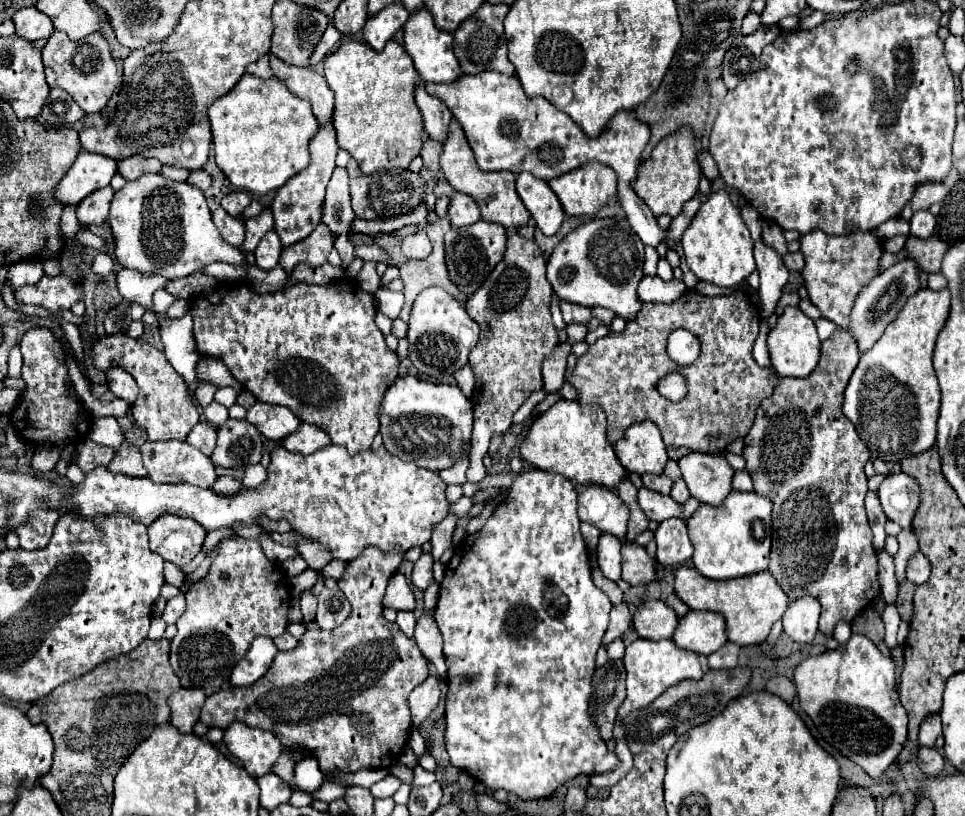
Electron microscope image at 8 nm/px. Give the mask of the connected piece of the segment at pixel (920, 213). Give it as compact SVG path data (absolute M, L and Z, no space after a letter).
M917 210L913 214L913 218L909 220L909 226L911 226L911 236L915 238L929 238L935 233L935 226L937 226L937 218L929 212L929 210Z

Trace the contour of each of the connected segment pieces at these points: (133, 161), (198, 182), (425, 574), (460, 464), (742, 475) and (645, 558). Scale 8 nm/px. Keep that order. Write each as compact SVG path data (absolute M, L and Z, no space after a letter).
M129 156L125 160L117 162L117 172L125 178L125 180L137 180L137 176L147 174L147 172L161 172L161 162L153 160L153 158L145 158L145 156Z
M193 170L193 172L189 174L187 182L189 182L191 186L197 186L199 190L205 192L205 190L211 186L211 176L209 176L205 170Z
M423 554L415 562L413 574L411 574L411 582L419 590L427 590L427 586L433 582L433 556L431 554Z
M471 444L465 446L465 452L461 456L461 460L457 460L457 464L453 464L453 468L449 470L441 470L439 476L445 484L465 484L467 478L465 478L465 472L469 468L469 460L471 460Z
M747 470L735 472L735 476L733 476L733 490L739 490L739 492L751 492L753 490L751 476L749 476Z
M625 544L621 548L623 556L623 580L631 586L645 586L655 580L657 562L645 552L643 546Z

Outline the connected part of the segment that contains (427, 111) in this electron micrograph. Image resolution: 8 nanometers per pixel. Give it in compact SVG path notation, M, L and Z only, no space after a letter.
M417 86L415 100L417 100L417 106L423 114L427 136L437 140L437 142L443 142L447 132L449 132L449 124L453 120L453 114L449 112L449 108L439 98L429 96L423 86Z

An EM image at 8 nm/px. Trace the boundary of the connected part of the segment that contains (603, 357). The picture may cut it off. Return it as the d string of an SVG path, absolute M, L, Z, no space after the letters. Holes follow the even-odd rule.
M687 290L673 304L645 304L637 314L637 320L629 320L623 332L609 334L591 344L589 350L577 358L575 370L565 374L565 380L577 390L577 400L581 404L597 404L603 408L607 416L607 440L611 444L615 444L633 422L651 420L661 430L663 442L667 446L685 446L693 452L719 454L733 440L747 436L761 400L773 394L769 376L775 370L771 366L757 366L751 354L753 342L759 334L759 320L759 310L747 300L743 292L735 292L731 296L703 296L695 290ZM677 328L689 330L701 344L699 358L689 366L681 366L667 356L667 338ZM673 370L681 372L689 384L689 394L681 402L669 402L657 392L659 378Z

